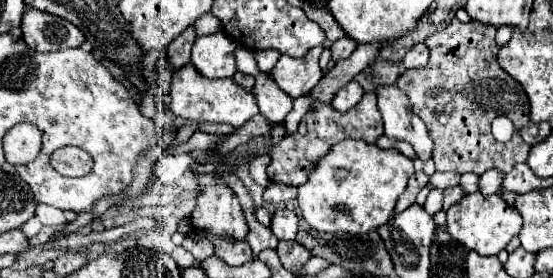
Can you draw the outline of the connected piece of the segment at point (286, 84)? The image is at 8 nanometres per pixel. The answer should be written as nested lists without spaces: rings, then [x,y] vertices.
[[[322,47],[310,49],[308,55],[300,57],[300,59],[282,55],[278,59],[278,63],[274,65],[274,69],[270,71],[270,77],[292,99],[302,97],[302,95],[310,93],[322,79],[322,69],[318,65],[320,53],[322,53]]]

